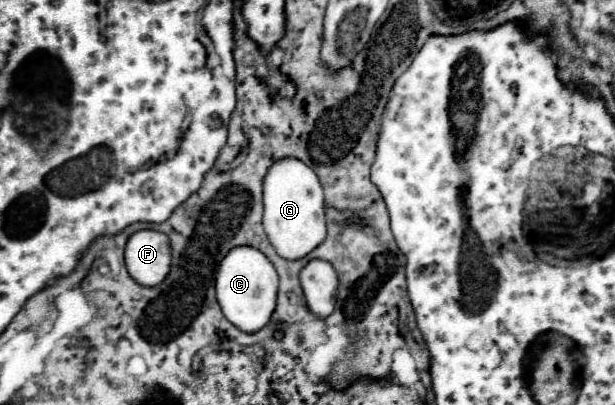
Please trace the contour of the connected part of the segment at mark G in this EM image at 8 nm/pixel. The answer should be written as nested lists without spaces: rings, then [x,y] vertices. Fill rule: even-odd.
[[[283,159],[269,167],[263,181],[263,227],[279,257],[297,261],[325,241],[325,203],[317,175],[299,159]]]

